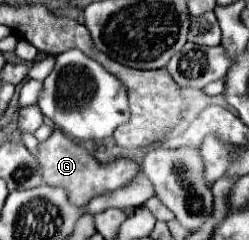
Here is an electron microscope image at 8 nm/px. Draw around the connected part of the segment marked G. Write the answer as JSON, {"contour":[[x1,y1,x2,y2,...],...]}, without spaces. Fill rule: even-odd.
{"contour":[[57,129,53,131,53,135,47,141,39,143,37,159,43,167,45,183,53,185,53,187,63,187,67,191,69,201,77,207,87,205,93,197,97,197,101,193,109,193,109,191,127,187,141,171,137,161,125,159,125,157,117,157,107,163,101,163,83,145,75,143,71,137,67,137,63,131,57,131]]}

